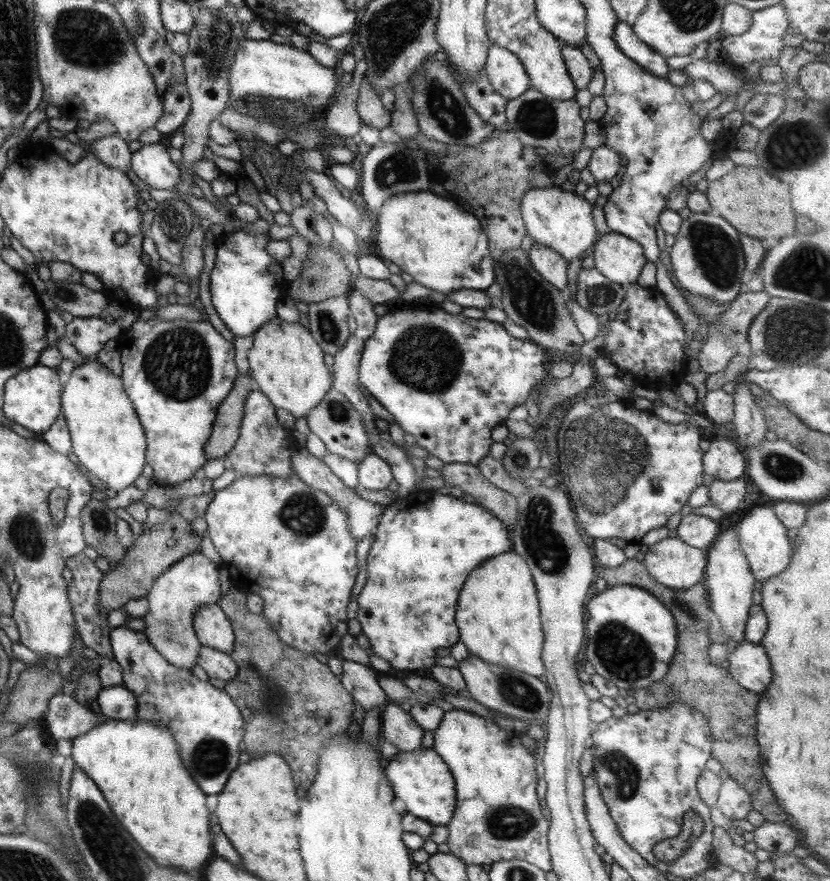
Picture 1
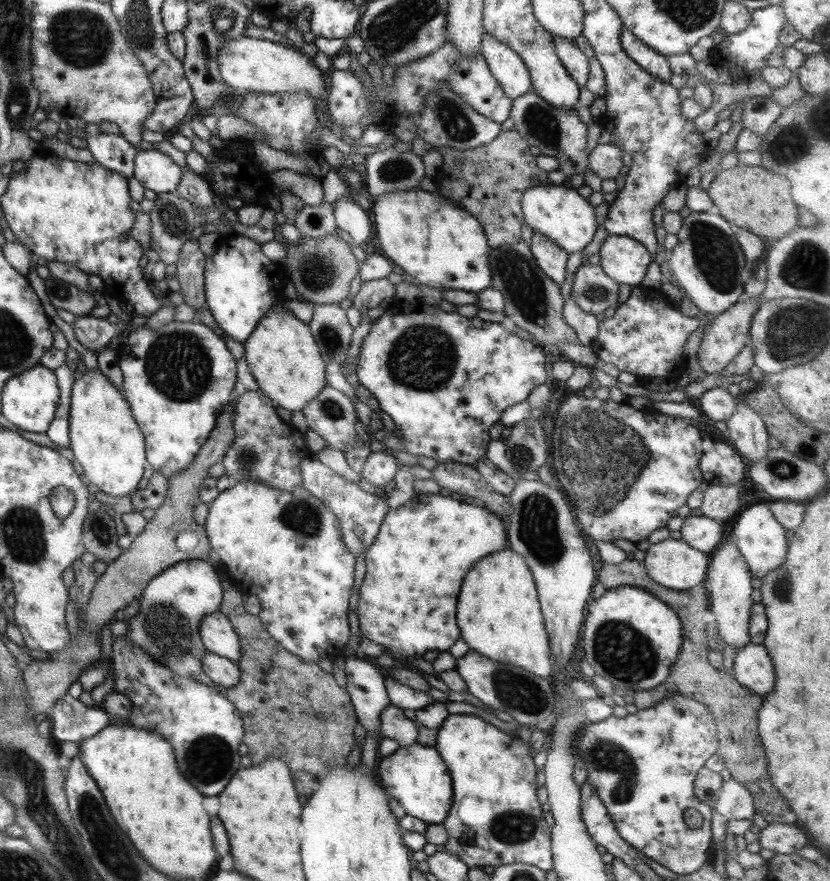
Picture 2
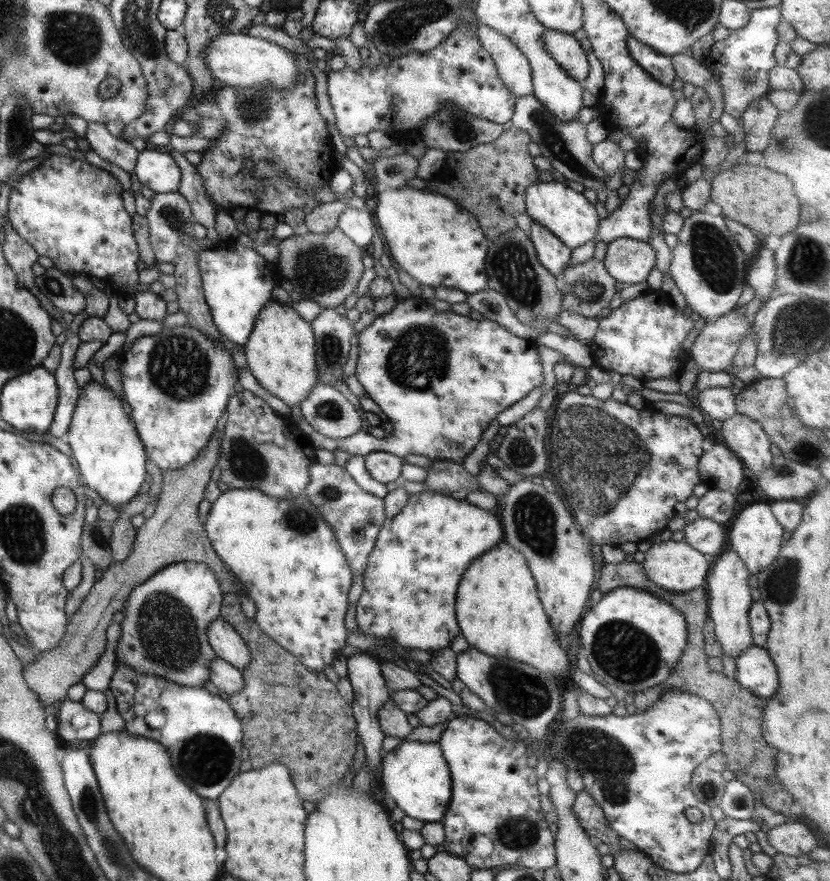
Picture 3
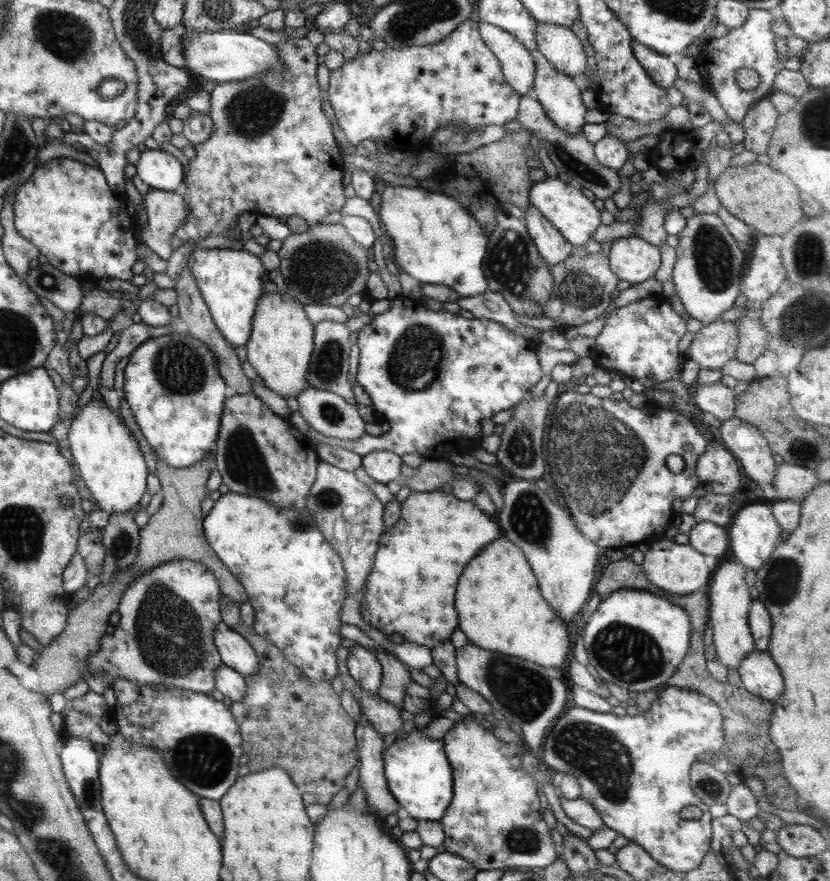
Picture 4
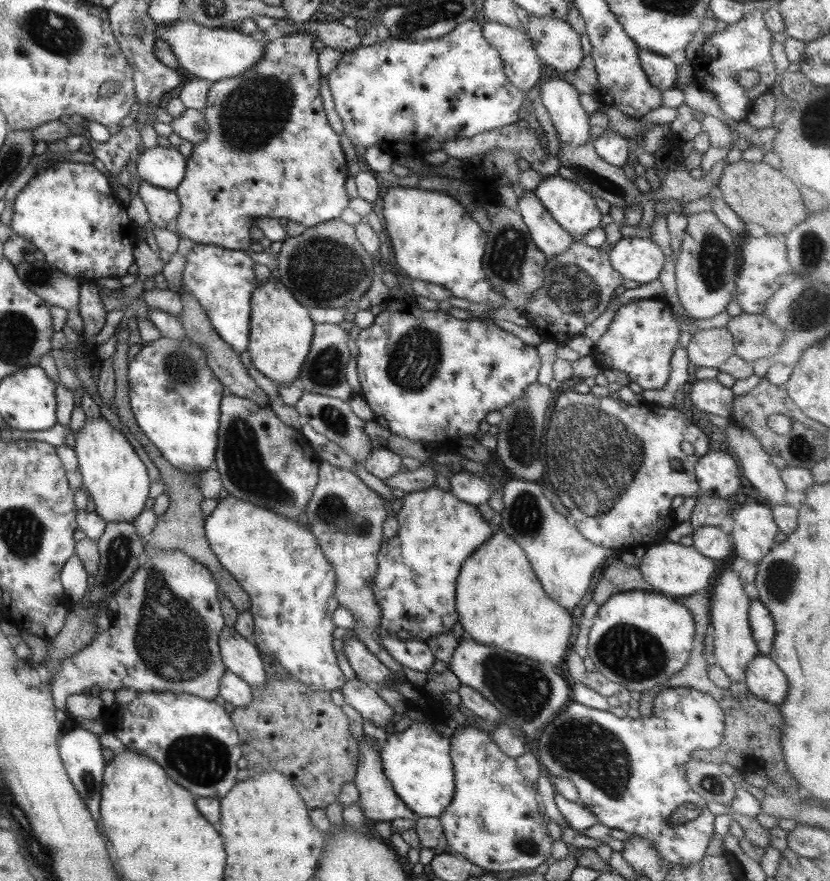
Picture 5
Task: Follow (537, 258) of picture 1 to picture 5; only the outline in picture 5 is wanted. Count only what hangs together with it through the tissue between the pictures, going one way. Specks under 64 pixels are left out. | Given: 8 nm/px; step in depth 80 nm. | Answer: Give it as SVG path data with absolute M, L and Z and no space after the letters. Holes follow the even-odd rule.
M526 190L518 199L517 213L528 228L534 245L545 258L563 254L574 241L539 204L532 190Z

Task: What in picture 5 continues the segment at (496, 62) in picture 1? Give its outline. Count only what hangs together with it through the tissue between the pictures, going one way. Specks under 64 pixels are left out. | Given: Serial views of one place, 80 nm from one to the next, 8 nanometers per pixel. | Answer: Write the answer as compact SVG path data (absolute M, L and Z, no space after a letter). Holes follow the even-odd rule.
M491 22L481 24L480 30L483 39L497 51L510 84L523 93L531 90L541 76L541 63L526 32Z

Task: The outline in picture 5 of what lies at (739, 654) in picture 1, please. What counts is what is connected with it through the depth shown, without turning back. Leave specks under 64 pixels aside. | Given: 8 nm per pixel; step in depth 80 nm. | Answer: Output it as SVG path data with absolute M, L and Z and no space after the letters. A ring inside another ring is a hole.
M755 655L747 663L744 675L748 691L763 702L779 706L785 698L785 676L767 655Z

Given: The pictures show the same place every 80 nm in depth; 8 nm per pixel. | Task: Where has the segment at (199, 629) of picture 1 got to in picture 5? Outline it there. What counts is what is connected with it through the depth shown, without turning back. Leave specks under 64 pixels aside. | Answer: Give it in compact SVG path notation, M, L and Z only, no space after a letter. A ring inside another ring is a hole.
M223 625L217 645L227 671L242 678L251 688L264 685L261 654L251 641L243 639L233 627Z

